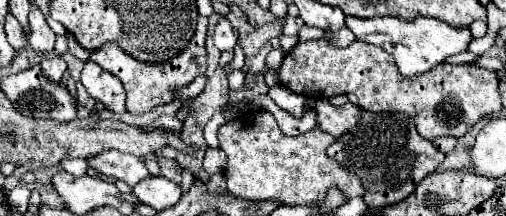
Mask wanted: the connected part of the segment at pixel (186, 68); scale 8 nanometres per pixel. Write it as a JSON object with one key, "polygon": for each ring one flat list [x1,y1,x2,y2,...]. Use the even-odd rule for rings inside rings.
{"polygon":[[200,17,198,19,198,27,196,27,196,35,192,37,190,45,186,51,182,51,178,57,174,57,168,63,162,65,148,65,148,63,140,63,134,57,130,57,128,53,120,51,116,43,108,43,102,45,100,49,92,51,92,61,96,61,102,69,106,69,108,73,120,77,124,89,126,89,126,105,128,105,128,113,140,115,140,113,148,113,158,105,166,105,172,101,172,93,176,93,178,89,190,84,196,77,202,75,207,70,207,54,205,49,205,39,208,31,208,19]]}

